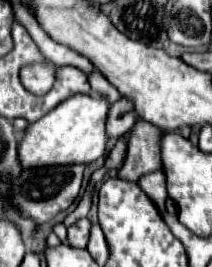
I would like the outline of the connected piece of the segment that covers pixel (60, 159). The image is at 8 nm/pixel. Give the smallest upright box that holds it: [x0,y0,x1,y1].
[18,94,108,168]

